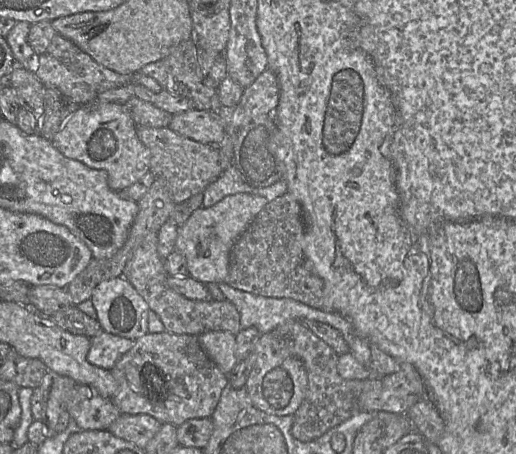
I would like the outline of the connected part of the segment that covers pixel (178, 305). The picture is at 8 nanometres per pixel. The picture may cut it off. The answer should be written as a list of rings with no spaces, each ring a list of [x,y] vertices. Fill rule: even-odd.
[[[148,234],[135,248],[127,262],[122,277],[128,280],[137,292],[156,312],[164,324],[165,331],[174,334],[198,336],[209,331],[229,331],[236,335],[240,330],[240,313],[235,305],[228,301],[213,299],[196,301],[186,298],[167,286],[168,273],[165,261],[158,254],[158,234]]]

